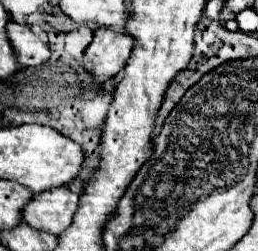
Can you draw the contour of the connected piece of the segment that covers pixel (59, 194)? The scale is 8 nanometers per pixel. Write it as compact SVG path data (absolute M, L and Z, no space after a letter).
M68 187L58 191L46 191L46 195L34 195L22 209L22 219L38 231L60 235L68 229L74 211L78 209L78 195Z

